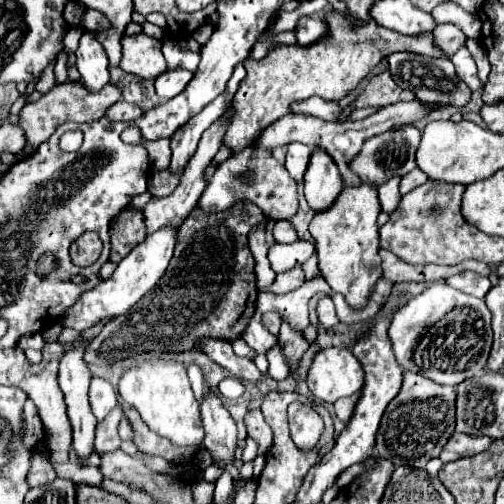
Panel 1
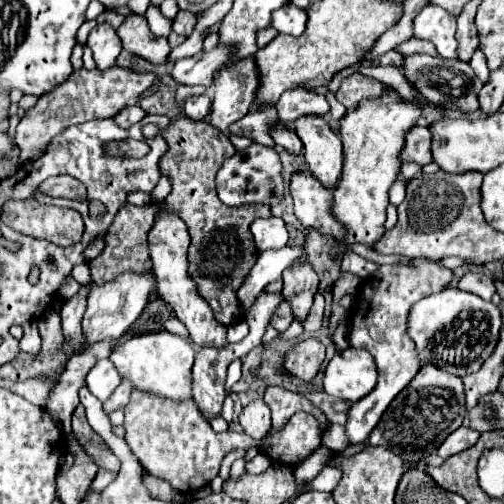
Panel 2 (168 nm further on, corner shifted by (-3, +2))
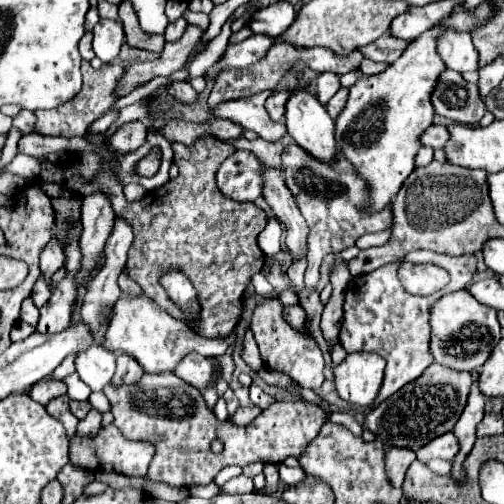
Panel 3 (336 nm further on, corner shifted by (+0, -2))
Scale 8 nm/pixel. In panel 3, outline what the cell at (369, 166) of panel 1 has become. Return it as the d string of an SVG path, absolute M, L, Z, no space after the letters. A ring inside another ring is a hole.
M430 125L422 135L422 145L432 149L442 149L448 141L448 129L444 125Z

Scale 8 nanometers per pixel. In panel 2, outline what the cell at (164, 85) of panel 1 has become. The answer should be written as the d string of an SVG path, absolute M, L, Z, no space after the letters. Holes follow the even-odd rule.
M215 47L213 51L197 53L189 59L179 59L173 69L171 77L179 85L213 85L215 75L227 65L229 51L225 47Z

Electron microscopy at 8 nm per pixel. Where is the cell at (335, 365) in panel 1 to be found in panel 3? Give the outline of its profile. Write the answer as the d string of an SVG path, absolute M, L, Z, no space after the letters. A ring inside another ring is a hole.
M350 353L344 363L334 367L338 395L362 407L372 407L382 387L386 359L378 353Z

